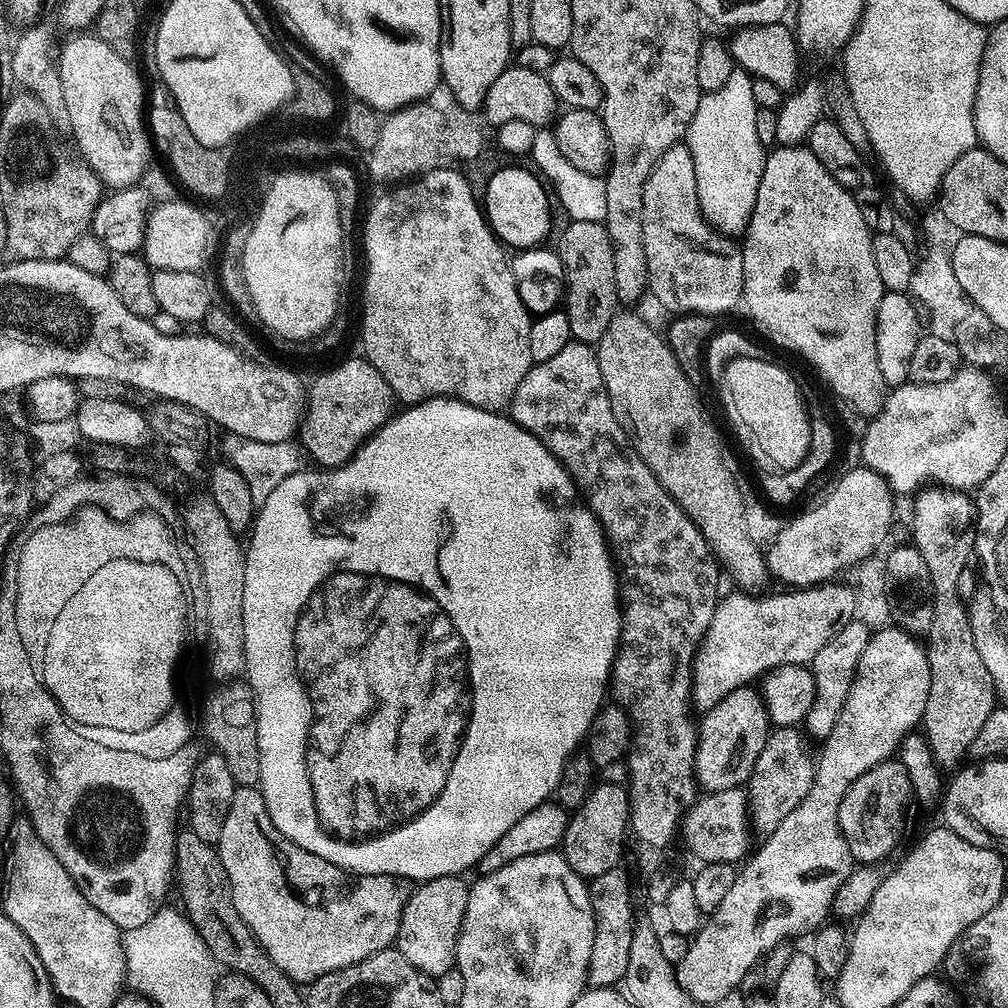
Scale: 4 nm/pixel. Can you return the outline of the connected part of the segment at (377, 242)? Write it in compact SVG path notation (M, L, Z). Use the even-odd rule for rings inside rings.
M445 166L431 169L393 187L393 192L388 192L373 202L365 220L363 217L364 256L368 259L368 273L364 276L364 325L360 328L360 336L364 339L363 355L372 363L374 370L386 378L393 397L399 403L401 400L401 405L422 404L436 396L446 396L475 408L485 408L488 412L500 412L511 405L512 395L518 390L522 378L526 378L532 369L534 361L530 354L530 326L533 317L519 297L509 257L504 257L505 249L501 241L497 240L496 233L488 227L477 193L476 196L472 193L467 178L453 168L455 167Z

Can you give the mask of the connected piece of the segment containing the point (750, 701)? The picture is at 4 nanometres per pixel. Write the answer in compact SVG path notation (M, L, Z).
M752 686L736 688L730 694L726 694L722 702L718 702L709 712L699 717L694 779L701 789L709 793L737 787L738 781L728 773L728 767L731 766L739 748L748 758L754 758L766 746L770 721L761 693L757 689L755 692L754 689Z

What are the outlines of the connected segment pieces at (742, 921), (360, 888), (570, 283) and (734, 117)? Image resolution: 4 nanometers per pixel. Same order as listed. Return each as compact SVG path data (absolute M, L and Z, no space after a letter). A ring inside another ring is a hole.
M895 626L884 628L881 632L873 631L868 641L868 645L866 646L866 650L862 650L862 658L858 658L856 677L850 686L850 690L846 694L846 700L842 706L841 713L838 714L838 722L834 722L834 730L830 730L828 737L822 741L821 748L824 749L820 752L820 761L819 758L815 761L814 771L812 773L812 785L806 794L806 798L802 798L800 805L794 810L790 810L790 814L786 814L786 818L782 818L778 830L774 830L766 837L763 841L764 845L762 845L756 853L753 854L752 852L751 855L747 857L746 863L748 862L748 865L746 865L744 869L741 867L739 871L737 871L734 886L730 886L726 898L722 898L722 906L718 906L718 910L711 913L710 918L705 919L703 923L700 924L698 931L691 937L686 958L684 958L680 964L676 965L676 977L681 986L683 986L699 1004L702 1006L711 1006L720 999L726 998L731 992L737 991L737 989L741 987L739 984L747 978L748 971L750 971L751 968L767 954L767 952L774 951L783 940L788 940L791 936L806 935L805 937L807 937L809 934L815 933L816 929L829 919L830 913L832 912L832 903L834 902L840 887L846 882L846 878L852 873L854 867L852 851L840 829L840 803L842 802L842 798L848 793L850 786L856 779L862 774L869 772L874 765L882 764L885 760L889 759L889 757L900 748L901 741L904 737L911 733L913 729L923 721L924 711L926 710L926 698L929 694L930 666L928 665L928 653L925 645L921 643L917 637L910 635L909 632L905 632L902 628L897 628Z
M237 787L222 822L218 851L225 867L233 907L265 954L273 960L274 966L297 985L307 986L322 974L342 970L395 945L404 907L408 905L409 881L395 876L349 875L334 866L334 862L326 862L326 858L302 850L283 836L278 826L274 826L259 787Z
M598 221L566 223L560 236L558 255L564 268L566 311L570 318L570 330L579 343L597 345L606 334L610 322L618 314L616 287L614 286L614 250L610 234Z
M736 66L722 86L705 91L686 133L700 212L721 234L740 234L748 227L758 198L758 182L762 182L766 146L758 142L758 129L754 127L757 104L751 90L752 79Z

